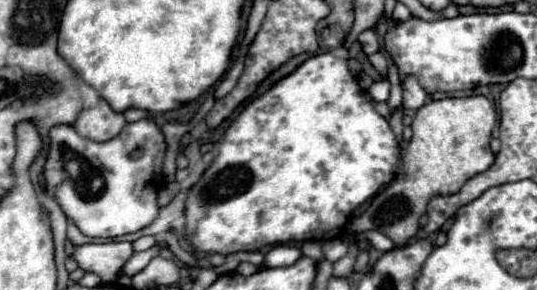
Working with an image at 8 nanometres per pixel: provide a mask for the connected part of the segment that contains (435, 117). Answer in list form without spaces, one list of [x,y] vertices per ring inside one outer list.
[[[486,96],[466,98],[430,100],[418,110],[412,122],[414,134],[402,160],[402,170],[408,180],[390,182],[382,192],[378,192],[364,214],[348,224],[348,230],[378,230],[386,234],[398,248],[406,246],[408,240],[416,236],[418,220],[426,212],[428,200],[432,196],[458,192],[462,184],[470,180],[470,176],[486,172],[486,168],[494,164],[490,138],[496,126],[496,110]]]

